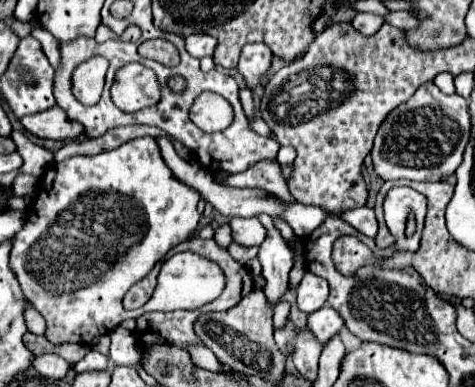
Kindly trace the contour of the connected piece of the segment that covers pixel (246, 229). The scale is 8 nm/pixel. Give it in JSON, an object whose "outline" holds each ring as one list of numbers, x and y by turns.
{"outline":[[232,218,230,228,232,228,232,240,246,248,260,246,266,236,266,228,262,228,258,218]]}

